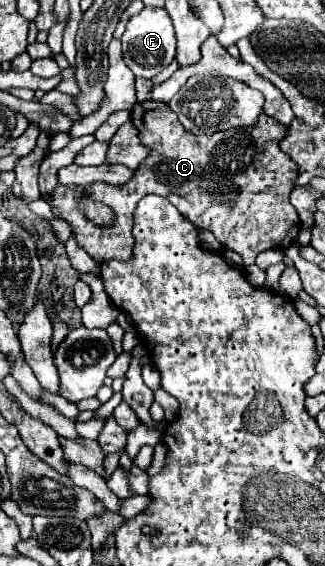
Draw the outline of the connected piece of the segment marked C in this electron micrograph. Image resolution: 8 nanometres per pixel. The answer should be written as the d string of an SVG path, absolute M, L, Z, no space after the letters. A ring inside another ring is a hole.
M145 100L133 106L131 122L139 130L139 140L149 148L149 154L129 182L121 186L95 182L75 188L59 184L51 192L61 218L71 224L79 246L95 262L111 258L129 260L133 248L133 210L147 194L169 198L169 202L173 202L173 206L197 228L211 230L225 248L237 252L245 266L255 264L259 252L271 248L285 250L297 240L301 222L297 210L289 202L289 194L295 188L299 166L281 152L279 140L285 136L285 126L275 118L261 114L253 126L237 126L211 136L195 136L183 128L167 104ZM83 200L107 204L115 214L115 222L109 226L93 224L81 214L79 202Z

